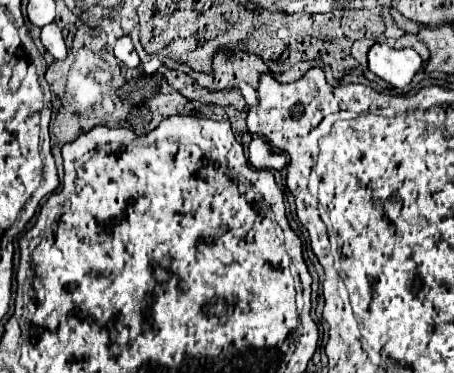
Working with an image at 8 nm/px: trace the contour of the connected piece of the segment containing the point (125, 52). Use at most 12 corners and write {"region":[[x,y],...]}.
{"region":[[130,36],[114,44],[114,54],[128,68],[140,66]]}

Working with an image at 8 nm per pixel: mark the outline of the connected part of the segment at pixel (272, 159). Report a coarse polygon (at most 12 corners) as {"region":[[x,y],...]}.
{"region":[[262,138],[248,146],[254,168],[282,170],[286,154],[272,148]]}

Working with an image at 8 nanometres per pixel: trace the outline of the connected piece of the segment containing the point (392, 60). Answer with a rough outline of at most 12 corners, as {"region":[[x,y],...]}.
{"region":[[378,42],[368,68],[394,88],[406,88],[422,58],[412,48]]}

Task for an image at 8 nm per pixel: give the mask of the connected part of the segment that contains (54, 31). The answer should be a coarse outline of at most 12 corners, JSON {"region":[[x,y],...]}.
{"region":[[56,24],[42,28],[44,48],[64,60],[68,48]]}

